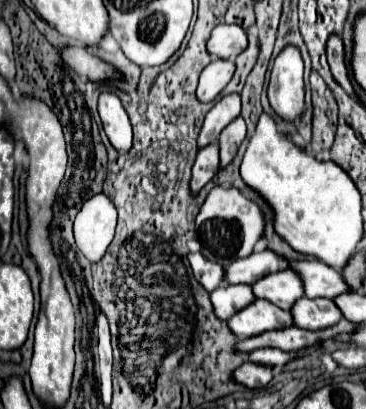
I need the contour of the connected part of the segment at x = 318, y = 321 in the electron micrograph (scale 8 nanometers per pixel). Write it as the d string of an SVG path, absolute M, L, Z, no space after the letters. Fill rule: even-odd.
M300 298L290 308L290 314L292 314L292 322L296 328L312 330L312 332L326 330L326 328L334 326L338 320L342 320L336 304L332 304L332 300L324 300L324 298L316 298L316 300Z

